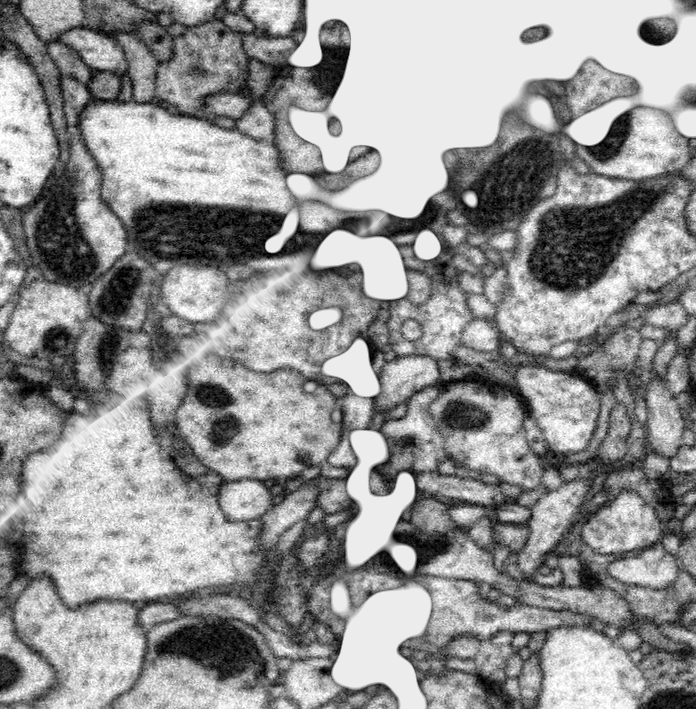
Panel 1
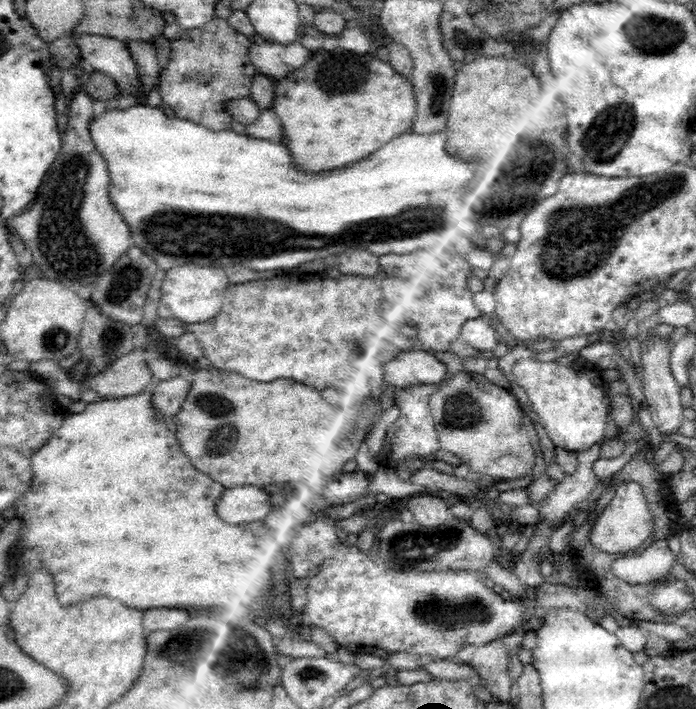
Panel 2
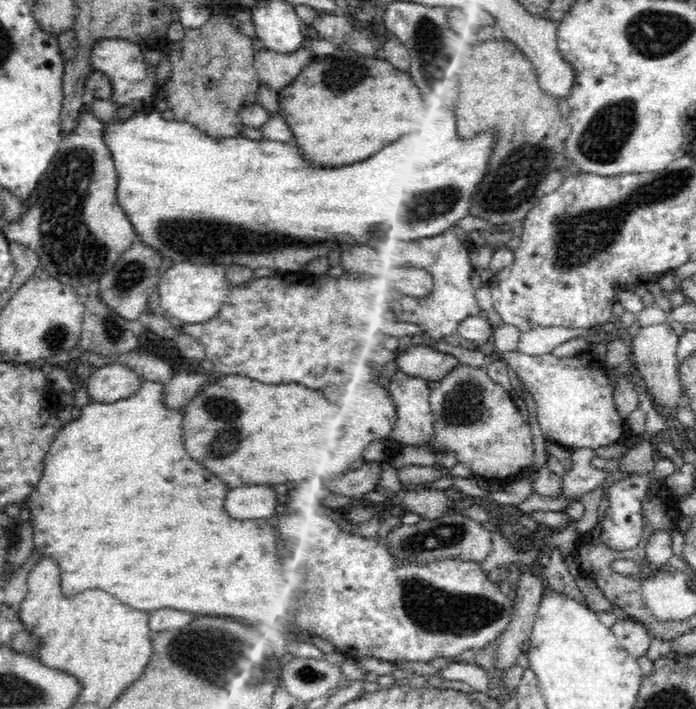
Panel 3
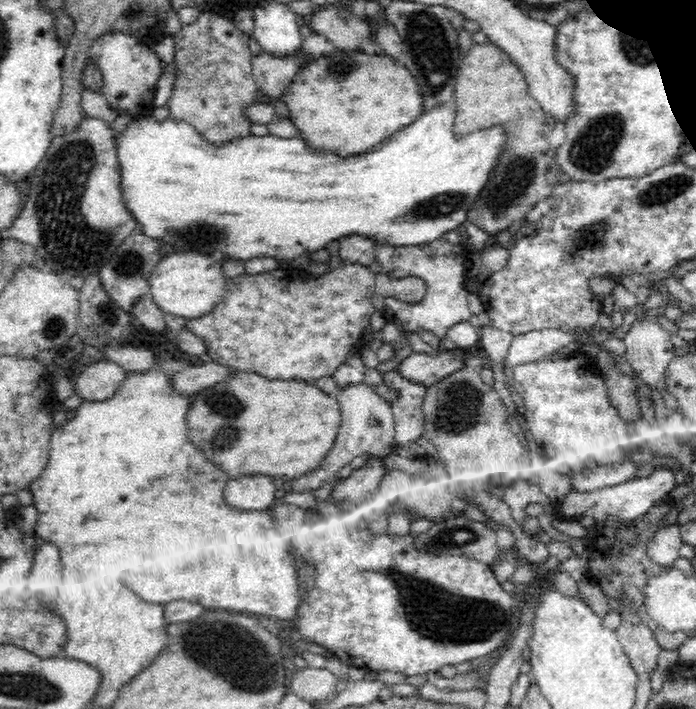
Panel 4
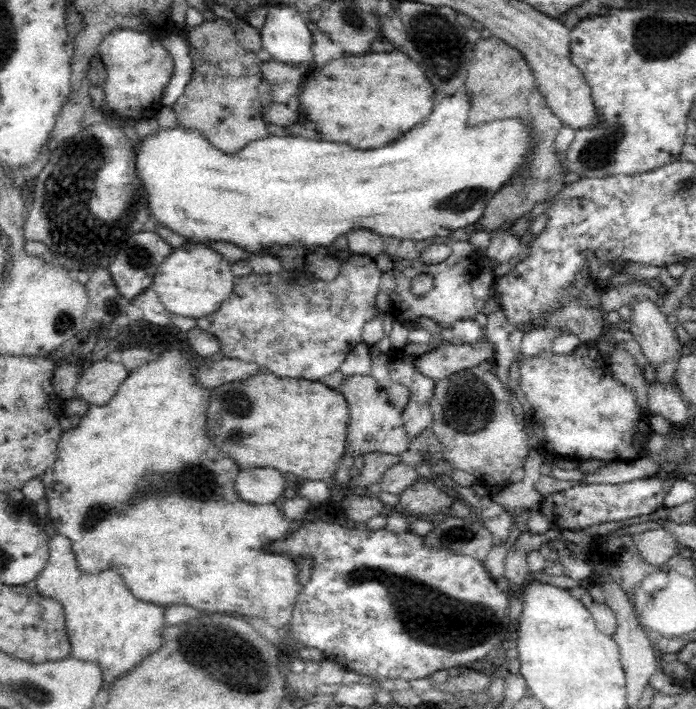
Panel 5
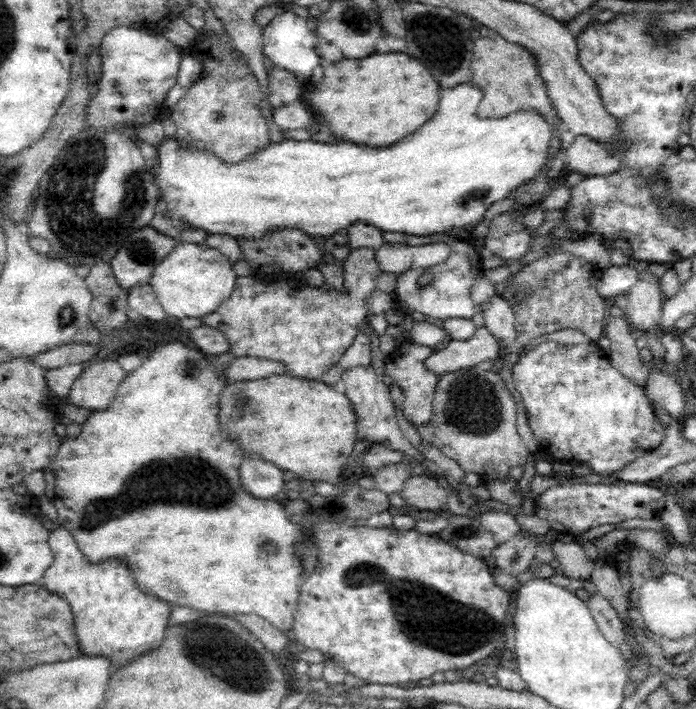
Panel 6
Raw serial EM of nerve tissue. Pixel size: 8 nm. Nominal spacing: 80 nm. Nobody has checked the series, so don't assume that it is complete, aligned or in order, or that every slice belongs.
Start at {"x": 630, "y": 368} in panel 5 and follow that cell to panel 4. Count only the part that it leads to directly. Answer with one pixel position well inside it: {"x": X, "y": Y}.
{"x": 622, "y": 391}

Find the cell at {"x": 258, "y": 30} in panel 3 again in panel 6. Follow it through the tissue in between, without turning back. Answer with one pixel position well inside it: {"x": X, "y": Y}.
{"x": 288, "y": 40}

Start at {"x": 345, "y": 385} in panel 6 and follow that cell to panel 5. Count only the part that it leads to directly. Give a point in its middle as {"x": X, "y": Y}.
{"x": 375, "y": 426}

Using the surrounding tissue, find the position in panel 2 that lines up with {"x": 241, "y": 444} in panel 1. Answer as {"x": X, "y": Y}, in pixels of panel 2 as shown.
{"x": 235, "y": 452}

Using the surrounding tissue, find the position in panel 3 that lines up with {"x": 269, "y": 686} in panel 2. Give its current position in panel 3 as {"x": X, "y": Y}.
{"x": 268, "y": 684}

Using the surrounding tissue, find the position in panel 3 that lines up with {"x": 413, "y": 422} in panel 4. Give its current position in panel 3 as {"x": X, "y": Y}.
{"x": 423, "y": 415}

